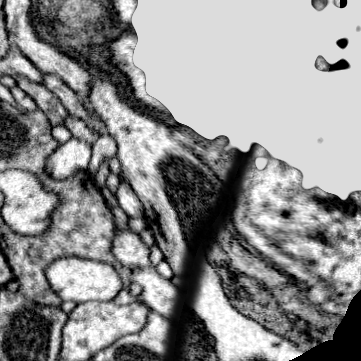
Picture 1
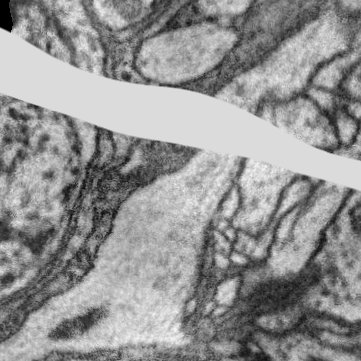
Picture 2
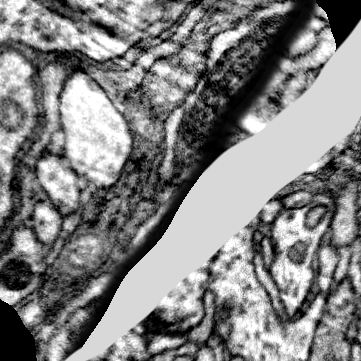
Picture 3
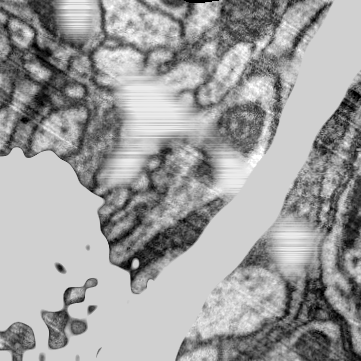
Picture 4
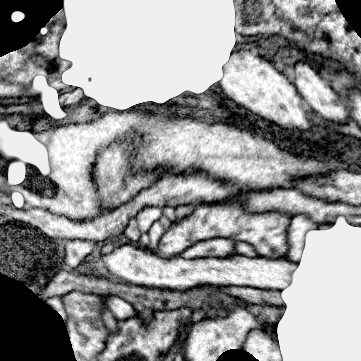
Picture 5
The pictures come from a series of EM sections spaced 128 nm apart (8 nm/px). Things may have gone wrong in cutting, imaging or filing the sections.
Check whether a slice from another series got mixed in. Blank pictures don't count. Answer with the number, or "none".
none

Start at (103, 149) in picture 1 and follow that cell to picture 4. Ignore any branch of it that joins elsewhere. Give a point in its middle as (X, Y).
(142, 180)

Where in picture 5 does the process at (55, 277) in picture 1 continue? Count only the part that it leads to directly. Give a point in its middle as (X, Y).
(119, 308)

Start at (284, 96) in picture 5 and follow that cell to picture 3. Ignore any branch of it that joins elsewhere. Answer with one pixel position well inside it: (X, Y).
(100, 137)

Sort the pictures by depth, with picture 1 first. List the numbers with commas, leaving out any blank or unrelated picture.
1, 4, 5, 2, 3

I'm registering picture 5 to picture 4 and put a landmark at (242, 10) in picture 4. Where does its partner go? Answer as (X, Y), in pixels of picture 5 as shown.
(19, 243)

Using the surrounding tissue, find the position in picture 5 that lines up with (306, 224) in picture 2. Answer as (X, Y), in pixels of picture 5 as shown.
(212, 270)

